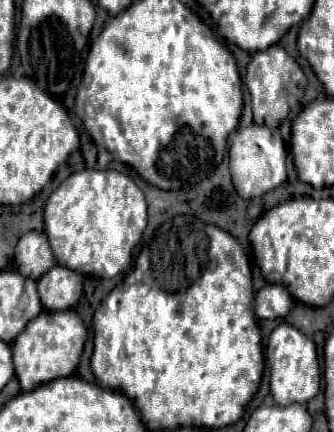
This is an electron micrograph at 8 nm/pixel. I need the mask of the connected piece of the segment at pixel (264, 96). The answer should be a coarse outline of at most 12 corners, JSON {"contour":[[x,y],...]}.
{"contour":[[280,45],[246,71],[254,123],[278,127],[308,81]]}

